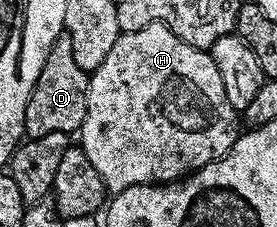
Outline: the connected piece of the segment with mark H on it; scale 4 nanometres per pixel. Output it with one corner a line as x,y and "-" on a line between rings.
150,25
141,31
120,32
117,43
113,43
109,55
105,55
105,63
101,63
101,67
93,70
87,82
87,110
81,130
81,136
83,136
81,147
85,151
85,155
89,155
89,163
93,163
93,167
97,167
97,175
101,175
101,179
112,194
125,191
134,185
154,185
180,180
194,173
196,169
224,157
233,147
240,132
240,114
233,107
233,103
229,103
229,98
225,95
225,83
221,83
221,71
217,71
217,63
213,63
210,52
185,43
168,25

